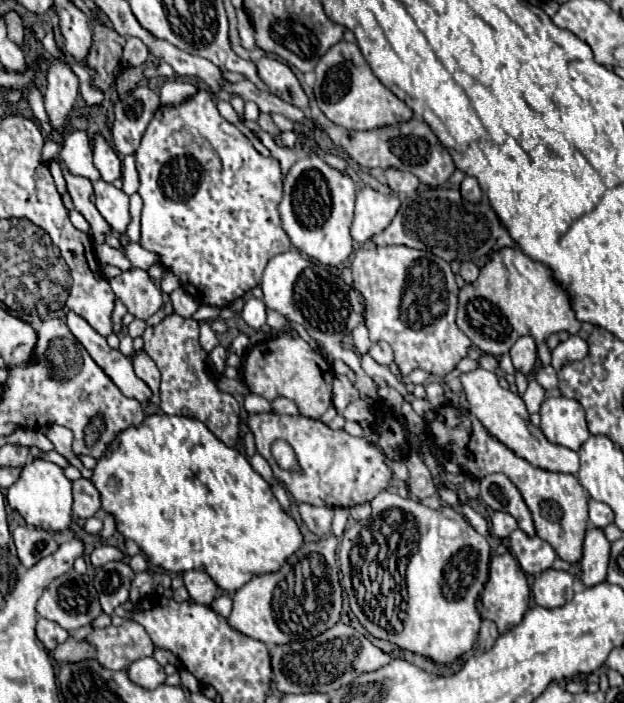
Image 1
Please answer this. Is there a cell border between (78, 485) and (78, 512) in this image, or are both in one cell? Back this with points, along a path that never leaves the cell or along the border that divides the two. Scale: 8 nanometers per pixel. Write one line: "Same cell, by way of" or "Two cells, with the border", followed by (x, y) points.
Same cell, by way of (78, 499)

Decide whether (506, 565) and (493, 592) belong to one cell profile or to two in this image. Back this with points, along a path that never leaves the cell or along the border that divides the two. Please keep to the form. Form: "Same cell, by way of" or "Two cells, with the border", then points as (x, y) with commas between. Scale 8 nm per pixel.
Same cell, by way of (501, 578)

